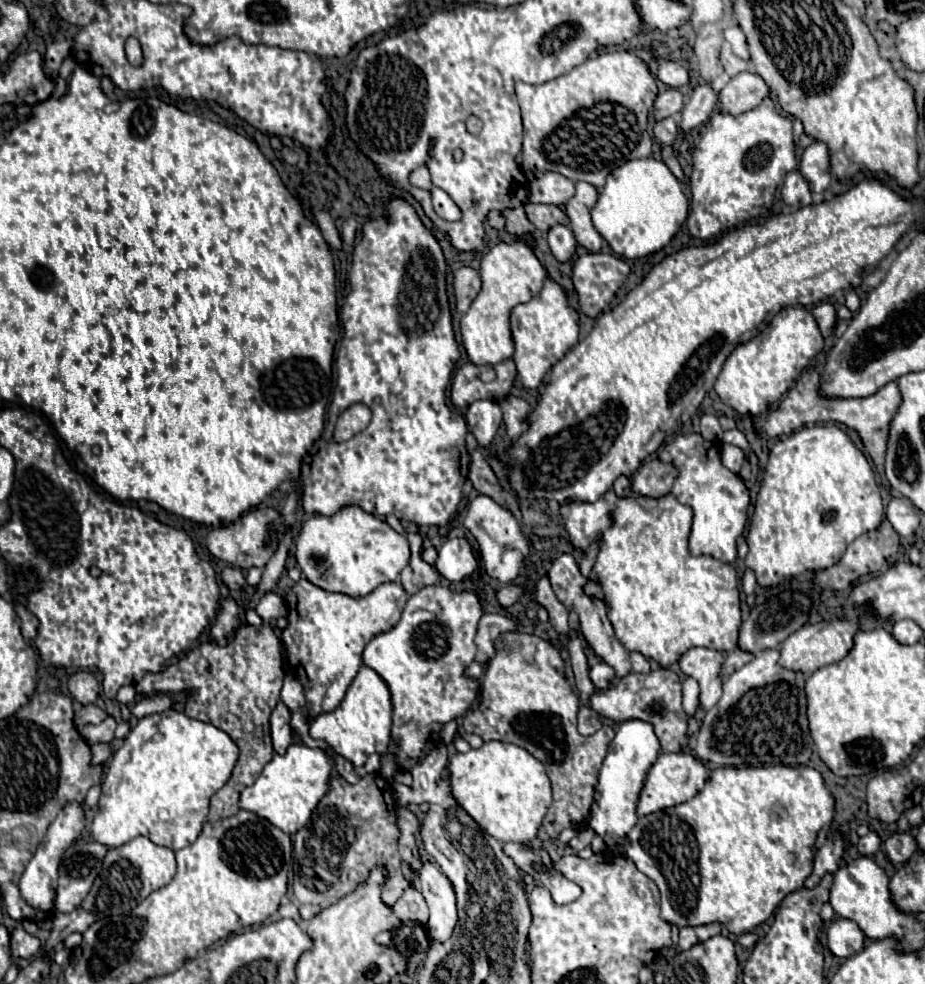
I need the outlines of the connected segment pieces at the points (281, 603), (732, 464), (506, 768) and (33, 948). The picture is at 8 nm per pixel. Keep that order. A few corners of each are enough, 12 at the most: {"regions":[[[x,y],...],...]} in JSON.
{"regions":[[[267,592],[257,602],[255,612],[263,622],[287,616],[281,596]],[[733,444],[721,448],[721,460],[725,468],[739,474],[745,452]],[[509,742],[453,754],[453,798],[527,844],[551,804],[543,764]],[[23,928],[11,934],[15,958],[29,960],[41,950],[41,942]]]}

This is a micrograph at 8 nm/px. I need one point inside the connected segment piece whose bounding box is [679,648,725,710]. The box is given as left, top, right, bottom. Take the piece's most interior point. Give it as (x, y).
(703, 664)

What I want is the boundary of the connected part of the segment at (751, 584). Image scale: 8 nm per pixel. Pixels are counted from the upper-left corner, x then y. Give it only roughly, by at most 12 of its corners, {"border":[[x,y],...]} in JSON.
{"border":[[751,569],[745,570],[741,582],[745,595],[754,593],[757,581]]}

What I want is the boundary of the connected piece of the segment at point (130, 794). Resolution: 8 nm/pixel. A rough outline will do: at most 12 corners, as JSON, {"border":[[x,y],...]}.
{"border":[[177,708],[137,720],[91,836],[193,844],[239,748]]}

